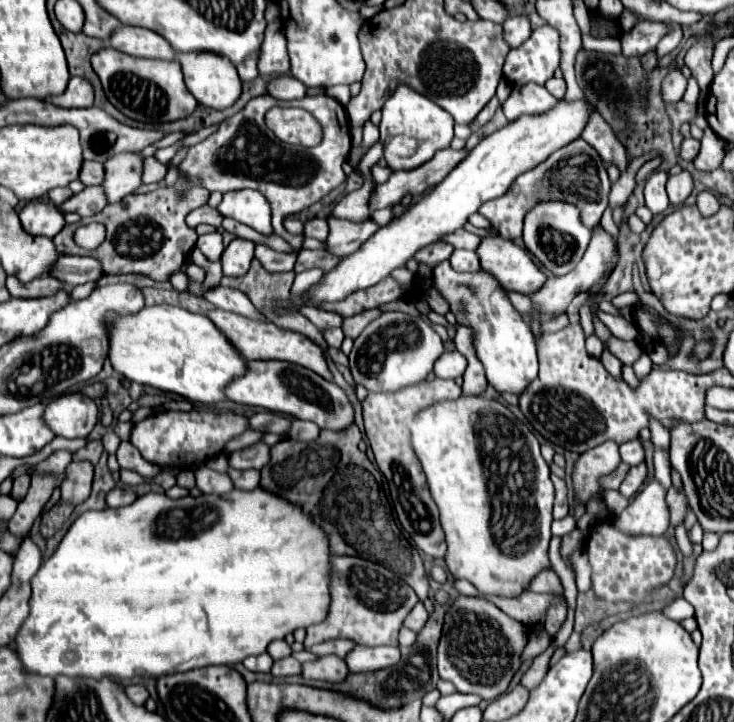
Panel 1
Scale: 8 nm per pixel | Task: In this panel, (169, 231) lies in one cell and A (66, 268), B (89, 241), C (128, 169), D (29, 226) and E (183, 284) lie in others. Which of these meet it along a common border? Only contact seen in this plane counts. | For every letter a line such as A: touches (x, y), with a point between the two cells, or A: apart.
A: touches (88, 255)
B: touches (84, 224)
C: touches (122, 198)
D: touches (59, 231)
E: touches (175, 273)

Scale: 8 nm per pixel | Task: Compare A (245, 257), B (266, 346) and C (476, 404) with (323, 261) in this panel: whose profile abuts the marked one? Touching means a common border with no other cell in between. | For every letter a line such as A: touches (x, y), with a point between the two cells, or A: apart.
A: apart
B: apart
C: apart

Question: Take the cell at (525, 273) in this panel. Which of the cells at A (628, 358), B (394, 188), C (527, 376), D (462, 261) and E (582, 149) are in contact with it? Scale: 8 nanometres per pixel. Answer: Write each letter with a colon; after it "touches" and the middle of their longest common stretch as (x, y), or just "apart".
A: apart
B: apart
C: touches (494, 277)
D: touches (478, 258)
E: touches (506, 237)

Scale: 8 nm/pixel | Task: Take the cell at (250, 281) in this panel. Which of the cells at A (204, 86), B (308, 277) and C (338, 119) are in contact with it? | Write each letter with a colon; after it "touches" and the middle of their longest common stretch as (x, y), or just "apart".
A: apart
B: touches (292, 284)
C: touches (267, 269)

